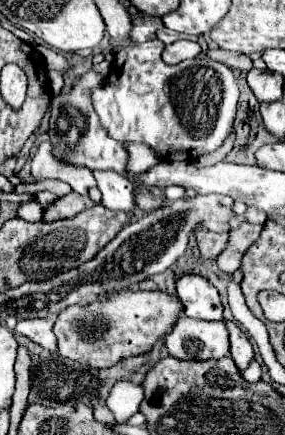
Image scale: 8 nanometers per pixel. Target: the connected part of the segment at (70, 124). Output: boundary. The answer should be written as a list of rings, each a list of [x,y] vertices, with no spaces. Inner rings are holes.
[[[87,72],[81,78],[77,78],[71,86],[69,92],[53,96],[51,98],[51,120],[49,120],[49,136],[51,136],[51,144],[53,144],[53,154],[73,166],[85,166],[89,170],[117,170],[117,174],[121,176],[129,176],[127,170],[127,162],[129,162],[129,154],[127,148],[109,138],[109,134],[105,134],[105,128],[101,126],[91,98],[89,98],[89,90],[93,86],[103,84],[103,78],[95,72]]]

